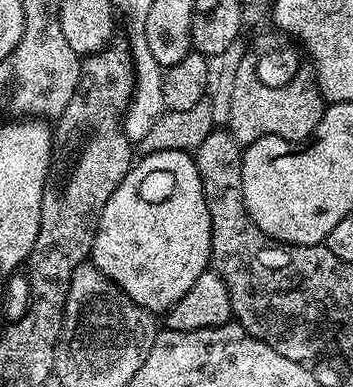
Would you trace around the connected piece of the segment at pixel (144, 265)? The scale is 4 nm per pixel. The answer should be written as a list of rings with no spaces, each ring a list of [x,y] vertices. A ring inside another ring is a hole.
[[[183,150],[155,151],[144,154],[130,168],[123,183],[115,187],[111,199],[107,199],[107,207],[103,207],[97,224],[91,263],[131,295],[139,307],[154,315],[164,315],[171,306],[179,303],[179,299],[183,299],[183,295],[187,295],[187,291],[191,291],[191,283],[210,268],[210,247],[211,219],[196,160]]]

